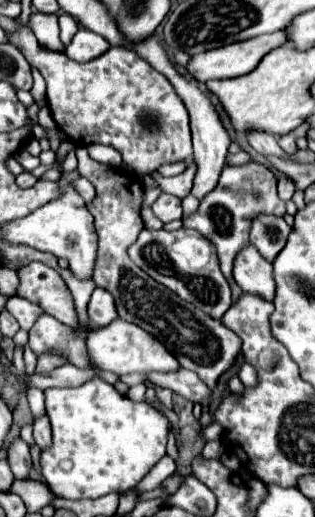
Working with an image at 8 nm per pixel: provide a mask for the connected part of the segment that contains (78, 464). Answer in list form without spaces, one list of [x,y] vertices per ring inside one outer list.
[[[98,376],[76,388],[48,388],[46,392],[46,414],[52,424],[52,444],[40,452],[40,468],[44,482],[54,490],[54,494],[80,500],[80,498],[100,498],[110,492],[120,492],[134,488],[148,470],[166,454],[166,436],[170,422],[156,408],[146,402],[132,402],[122,396],[112,384],[100,380]]]

